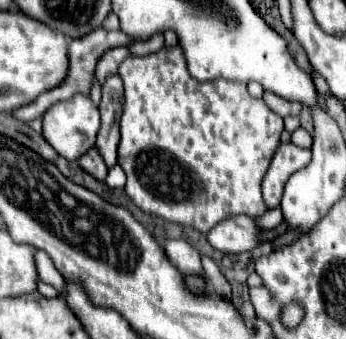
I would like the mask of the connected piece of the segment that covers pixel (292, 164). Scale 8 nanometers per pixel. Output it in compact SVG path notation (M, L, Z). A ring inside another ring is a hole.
M280 144L272 156L272 164L262 180L262 196L266 208L276 208L282 200L282 188L286 180L296 172L302 170L310 162L310 150L298 148L294 144Z

